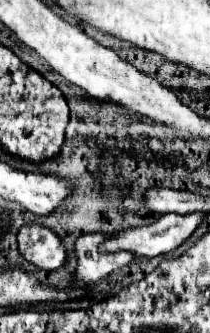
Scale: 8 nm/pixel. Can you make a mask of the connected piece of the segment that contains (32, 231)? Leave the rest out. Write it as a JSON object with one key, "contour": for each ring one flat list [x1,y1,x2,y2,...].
{"contour":[[30,223,18,233,20,255,38,269,52,271,66,261,66,249,62,241,44,225]]}

